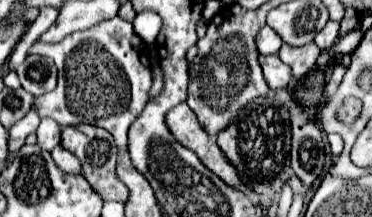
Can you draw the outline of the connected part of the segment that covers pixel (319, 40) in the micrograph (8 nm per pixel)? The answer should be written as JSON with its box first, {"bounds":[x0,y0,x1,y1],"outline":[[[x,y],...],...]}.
{"bounds":[314,22,338,50],"outline":[[[328,22],[320,34],[314,38],[314,42],[318,44],[320,50],[328,50],[330,46],[334,46],[338,40],[338,22]]]}

